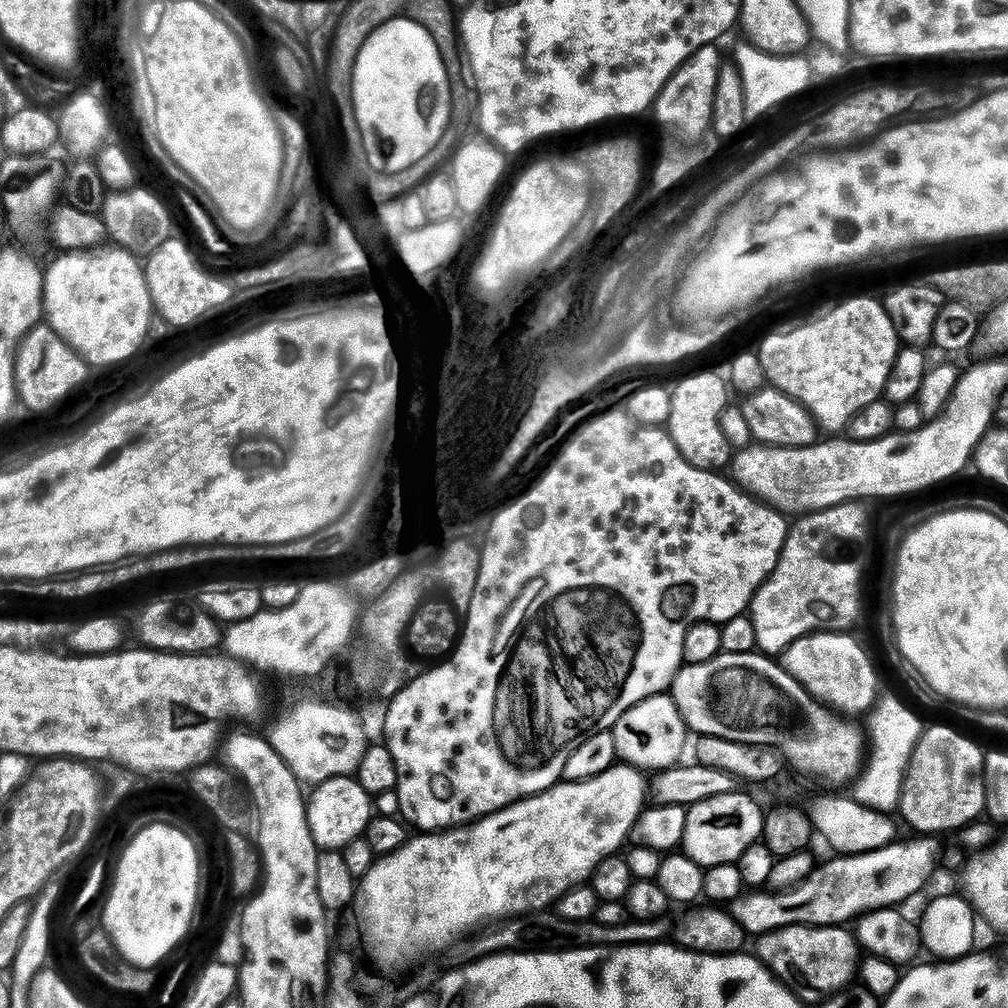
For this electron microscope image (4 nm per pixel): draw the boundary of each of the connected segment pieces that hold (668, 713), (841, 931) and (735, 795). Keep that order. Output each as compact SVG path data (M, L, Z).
M671 695L651 696L638 706L626 710L622 718L611 729L614 734L614 746L616 755L625 765L633 766L641 770L656 768L655 770L668 770L681 763L680 755L688 744L690 729L684 723L678 706L672 700Z
M805 924L786 926L782 930L755 937L754 955L782 984L793 989L831 994L841 991L857 979L862 949L847 927L811 928Z
M737 790L730 794L715 796L709 800L703 800L688 808L688 818L686 820L686 834L682 845L683 851L699 868L709 869L723 864L734 864L739 862L764 835L765 809L760 809L748 796L743 796L743 791Z

